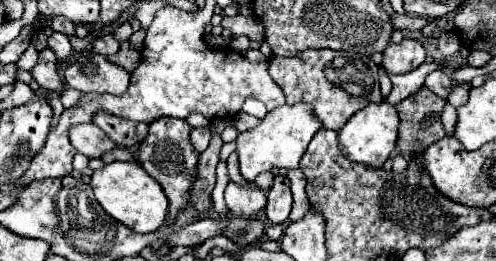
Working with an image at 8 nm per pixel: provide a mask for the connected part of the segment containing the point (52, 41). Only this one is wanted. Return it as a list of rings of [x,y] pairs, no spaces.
[[[54,32],[54,34],[48,38],[48,48],[56,54],[56,60],[58,60],[58,62],[64,62],[66,56],[70,56],[70,50],[72,50],[68,36],[64,36],[64,34],[60,34],[60,32]]]

